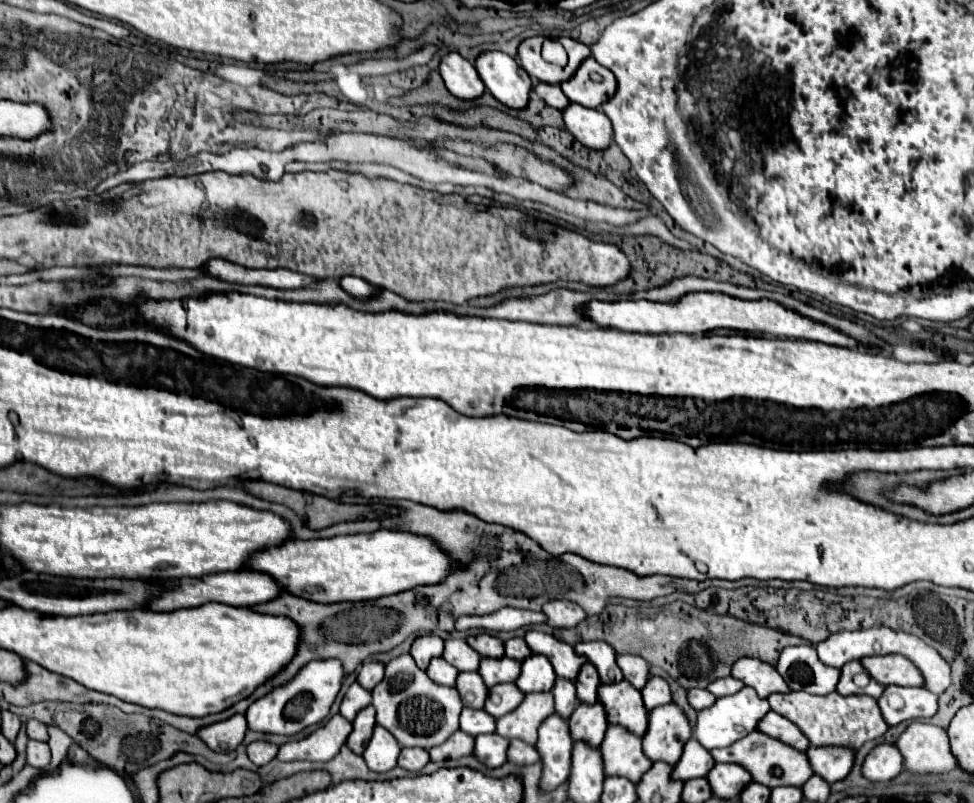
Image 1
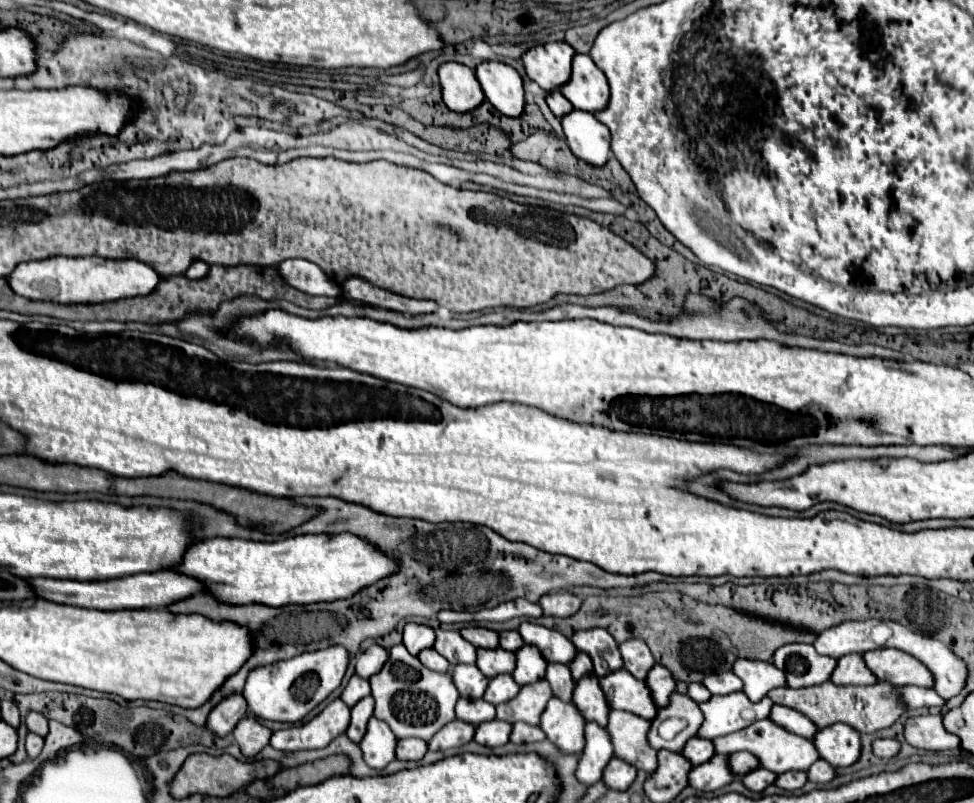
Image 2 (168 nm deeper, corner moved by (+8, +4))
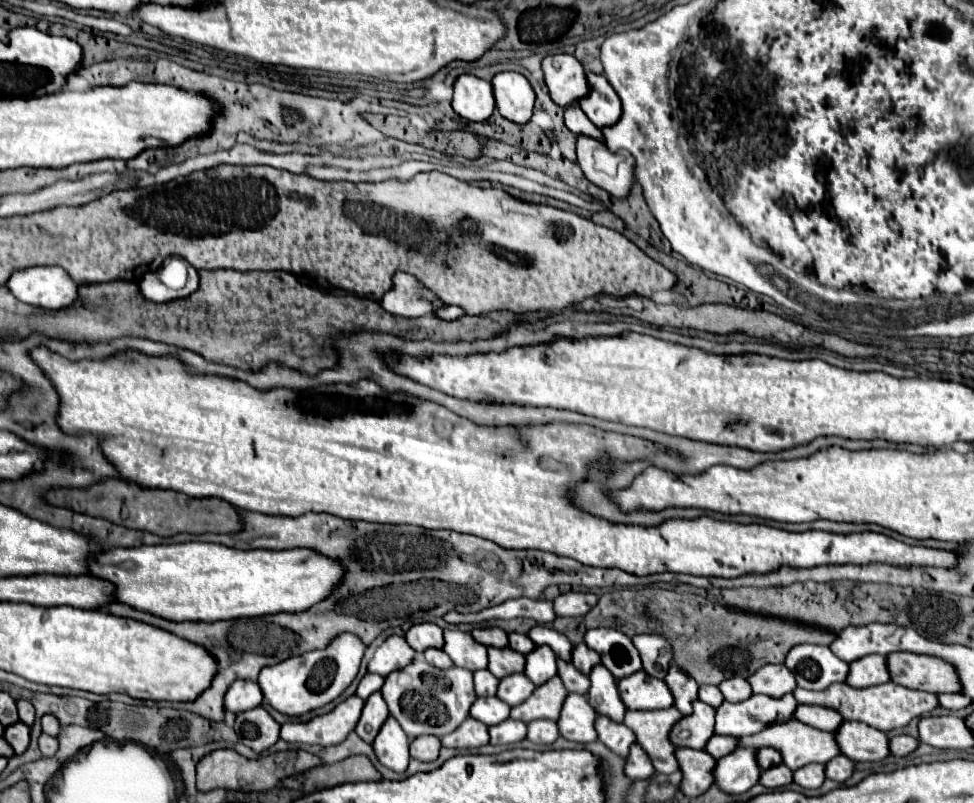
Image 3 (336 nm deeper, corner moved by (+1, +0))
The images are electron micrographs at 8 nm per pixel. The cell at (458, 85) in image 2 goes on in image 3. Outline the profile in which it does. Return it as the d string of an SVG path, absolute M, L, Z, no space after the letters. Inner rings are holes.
M461 75L455 81L453 109L457 115L469 121L489 119L495 109L495 97L493 97L491 83L479 77L473 77L473 75Z

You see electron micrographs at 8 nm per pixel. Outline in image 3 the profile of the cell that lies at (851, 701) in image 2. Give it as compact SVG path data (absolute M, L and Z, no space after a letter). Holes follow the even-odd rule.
M893 681L883 683L883 685L875 685L875 687L867 687L867 689L855 689L855 687L849 687L847 683L833 683L823 691L795 689L793 695L797 697L799 703L811 703L811 705L823 705L823 707L837 709L845 721L861 721L861 723L867 723L867 725L881 729L881 731L901 729L913 717L921 717L923 713L929 713L935 707L939 707L935 693L913 691L913 689L907 689L907 687L897 685Z

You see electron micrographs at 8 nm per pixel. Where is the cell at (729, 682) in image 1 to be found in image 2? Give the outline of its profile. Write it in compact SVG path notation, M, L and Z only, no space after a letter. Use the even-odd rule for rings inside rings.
M732 671L710 675L702 683L704 683L704 687L712 695L728 695L728 693L734 693L734 691L740 691L742 689L742 681Z

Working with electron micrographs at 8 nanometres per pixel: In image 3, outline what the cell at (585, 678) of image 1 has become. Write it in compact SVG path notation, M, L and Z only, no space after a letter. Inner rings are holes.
M579 643L579 645L573 647L573 651L571 651L571 663L573 663L577 669L581 669L585 675L589 675L589 671L593 669L593 665L599 663L599 655L597 655L593 649L589 649L585 643Z

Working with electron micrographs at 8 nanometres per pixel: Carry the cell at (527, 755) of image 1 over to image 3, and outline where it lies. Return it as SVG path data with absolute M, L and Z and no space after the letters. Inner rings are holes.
M537 719L527 725L527 739L533 743L543 743L551 745L559 737L557 723L551 719Z

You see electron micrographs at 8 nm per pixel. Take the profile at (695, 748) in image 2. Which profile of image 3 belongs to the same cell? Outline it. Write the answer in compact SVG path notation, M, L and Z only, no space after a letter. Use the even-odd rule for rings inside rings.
M713 735L705 747L705 751L713 757L713 759L721 759L725 755L729 755L731 751L735 751L739 739L737 737L729 737L729 735Z

